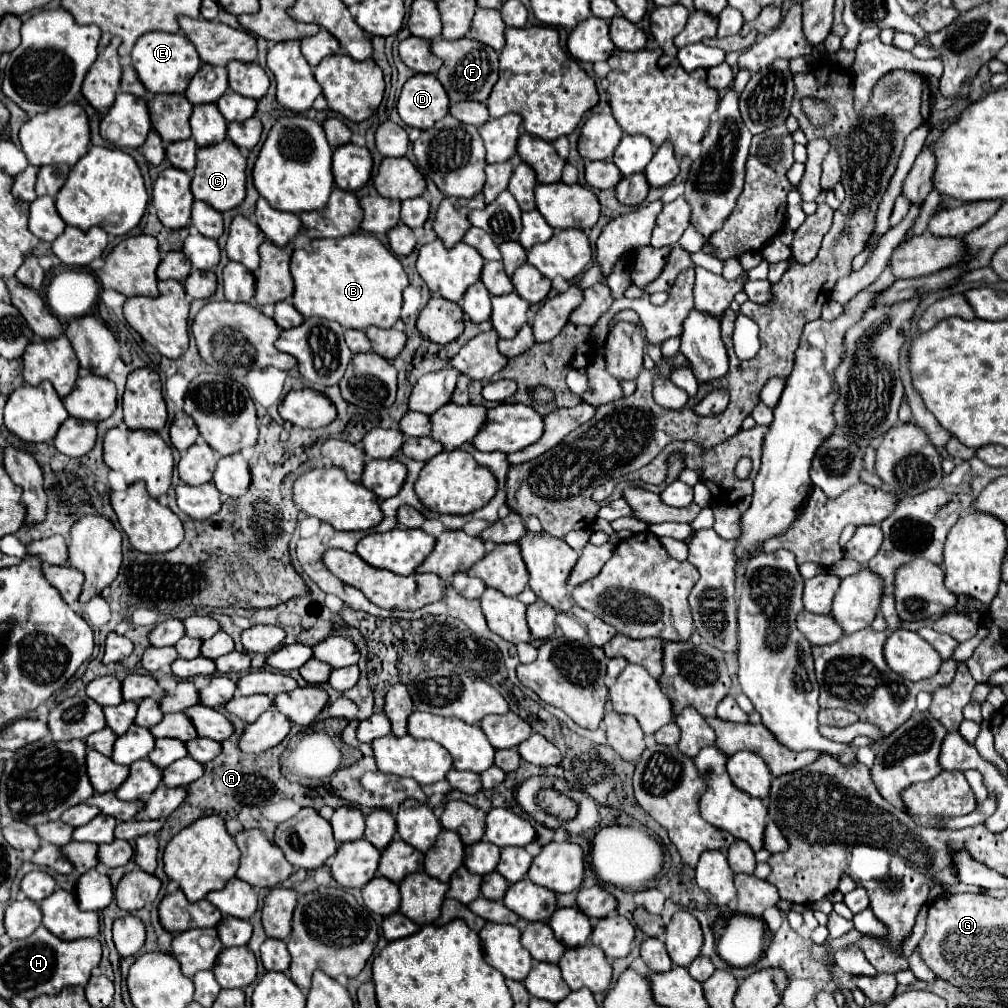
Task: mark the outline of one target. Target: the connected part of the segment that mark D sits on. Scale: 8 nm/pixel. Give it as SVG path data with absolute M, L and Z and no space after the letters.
M419 73L403 85L397 111L405 125L429 129L449 113L449 97L437 75Z

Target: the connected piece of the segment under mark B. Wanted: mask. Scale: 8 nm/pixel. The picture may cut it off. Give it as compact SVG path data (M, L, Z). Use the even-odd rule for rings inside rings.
M349 235L343 239L315 239L305 249L295 249L291 259L291 275L295 281L293 305L305 317L323 317L341 323L345 329L367 329L369 325L389 329L399 321L403 305L403 289L409 285L407 273L399 259L373 235Z

